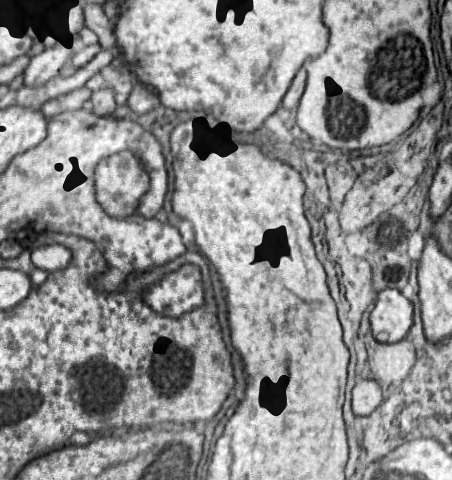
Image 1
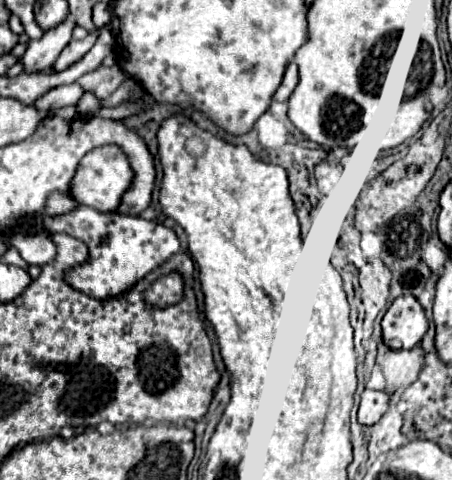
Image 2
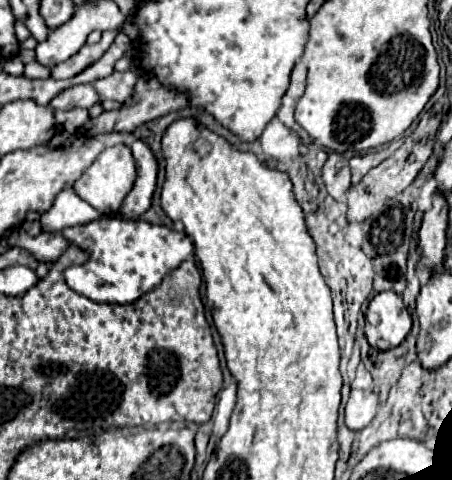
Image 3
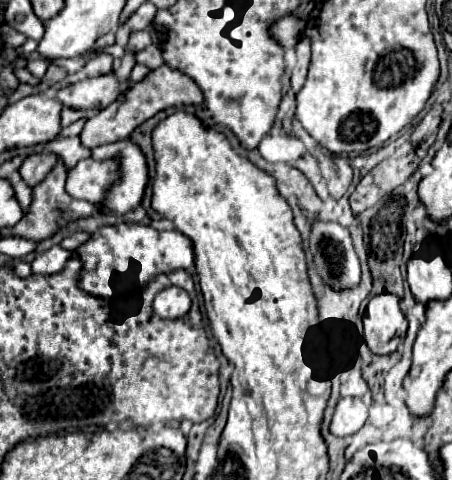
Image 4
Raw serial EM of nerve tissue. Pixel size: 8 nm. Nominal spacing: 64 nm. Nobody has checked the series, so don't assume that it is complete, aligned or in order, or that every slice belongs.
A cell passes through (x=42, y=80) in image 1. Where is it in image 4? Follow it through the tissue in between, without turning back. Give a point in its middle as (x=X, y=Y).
(x=92, y=9)

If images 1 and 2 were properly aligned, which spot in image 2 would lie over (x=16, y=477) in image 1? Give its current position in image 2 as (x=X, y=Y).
(x=2, y=472)

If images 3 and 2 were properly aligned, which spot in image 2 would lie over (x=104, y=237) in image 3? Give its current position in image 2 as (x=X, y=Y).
(x=95, y=234)

